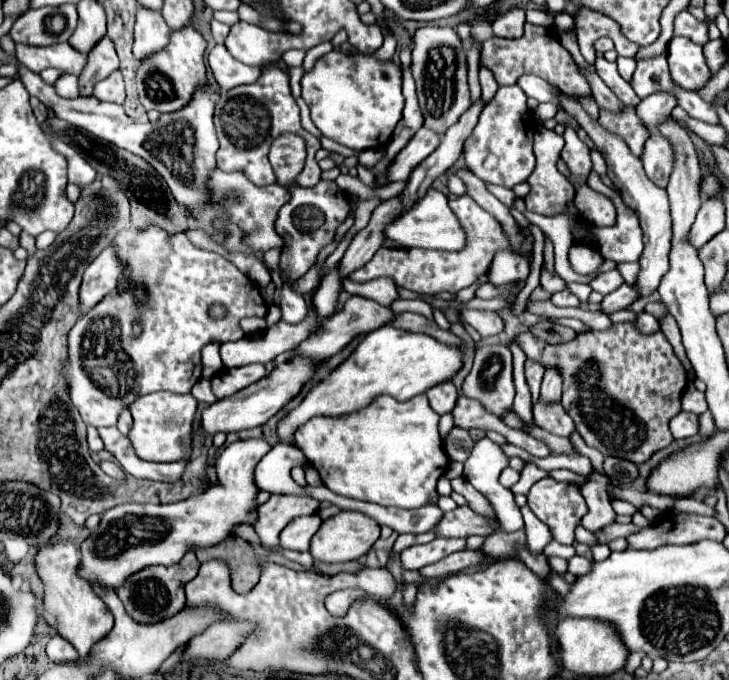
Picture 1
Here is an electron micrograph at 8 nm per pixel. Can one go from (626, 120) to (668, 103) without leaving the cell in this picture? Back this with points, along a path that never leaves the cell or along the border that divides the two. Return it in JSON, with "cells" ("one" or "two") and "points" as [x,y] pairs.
{"cells":"two","points":[[635,107],[636,116],[638,116],[639,119],[641,119],[642,124],[650,132]]}

